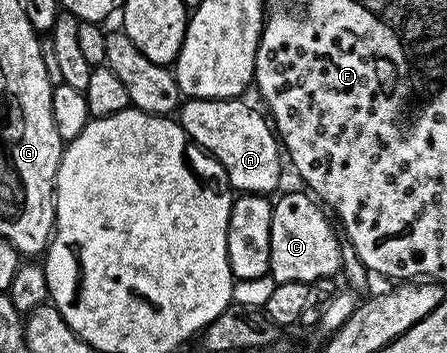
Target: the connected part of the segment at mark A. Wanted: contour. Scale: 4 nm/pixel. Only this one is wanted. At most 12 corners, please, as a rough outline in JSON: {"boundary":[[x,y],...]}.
{"boundary":[[234,96],[183,101],[180,125],[235,191],[269,195],[280,142]]}

